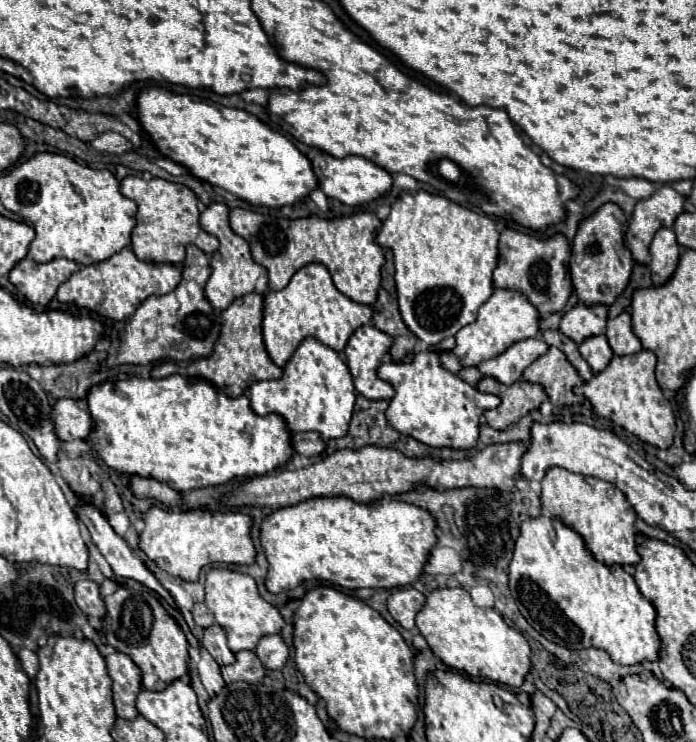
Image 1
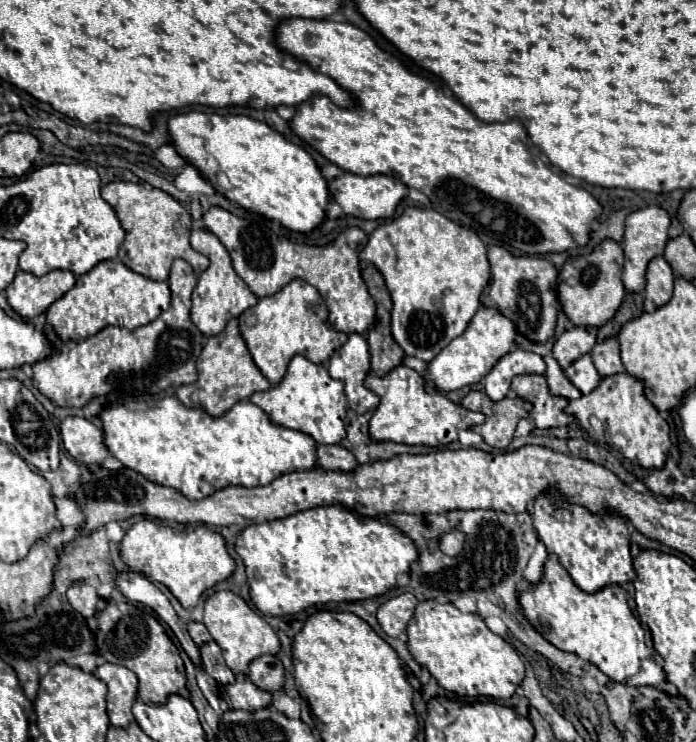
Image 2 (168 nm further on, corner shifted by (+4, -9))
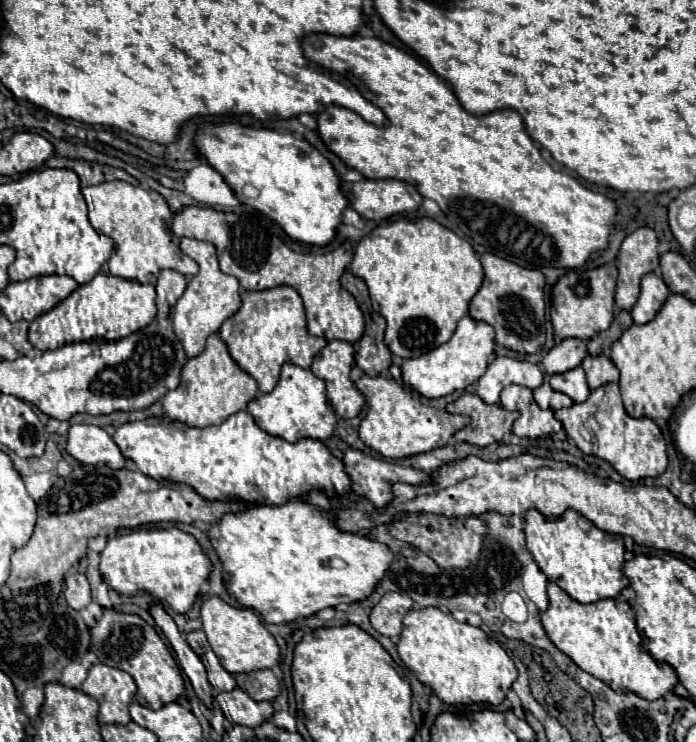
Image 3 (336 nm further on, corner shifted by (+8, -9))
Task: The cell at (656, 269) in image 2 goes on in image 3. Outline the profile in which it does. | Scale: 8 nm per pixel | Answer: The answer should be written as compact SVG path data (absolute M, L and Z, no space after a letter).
M654 272L646 274L642 278L640 298L634 304L634 308L632 308L634 324L646 324L646 322L650 322L656 316L656 312L660 310L660 306L664 304L664 300L666 300L668 294L670 294L670 290L668 290L666 282L658 274L654 274Z

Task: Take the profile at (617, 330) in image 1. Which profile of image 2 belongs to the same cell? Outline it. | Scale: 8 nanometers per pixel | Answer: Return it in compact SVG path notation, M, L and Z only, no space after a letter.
M608 338L602 344L596 344L594 350L590 352L590 356L592 356L592 362L594 362L598 374L604 378L624 372L624 366L620 360L620 346L614 338Z

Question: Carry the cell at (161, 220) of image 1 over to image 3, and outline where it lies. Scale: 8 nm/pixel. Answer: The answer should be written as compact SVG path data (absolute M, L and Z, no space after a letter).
M114 180L86 186L82 188L82 194L88 202L90 224L98 232L104 232L114 240L112 258L104 268L108 274L152 286L156 284L162 268L178 270L186 278L198 274L198 264L192 258L186 258L186 254L182 254L178 246L180 240L170 230L170 218L174 218L174 212L158 192L132 186L124 180Z

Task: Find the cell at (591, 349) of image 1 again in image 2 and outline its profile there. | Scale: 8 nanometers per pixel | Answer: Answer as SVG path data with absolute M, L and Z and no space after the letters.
M584 354L582 358L578 358L578 362L570 364L564 370L564 374L582 394L590 394L600 382L600 374L598 374L598 370L592 364L590 354Z

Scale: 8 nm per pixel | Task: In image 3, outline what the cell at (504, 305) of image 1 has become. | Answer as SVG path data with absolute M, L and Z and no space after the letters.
M464 316L458 322L456 332L446 344L430 350L428 354L422 354L420 358L402 360L400 362L402 378L408 386L418 390L426 398L440 398L440 396L452 394L454 390L464 390L466 386L474 384L486 372L486 366L494 356L494 346L496 346L494 338L496 334L490 324Z

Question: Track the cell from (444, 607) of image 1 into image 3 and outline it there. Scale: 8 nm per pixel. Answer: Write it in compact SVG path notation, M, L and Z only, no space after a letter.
M440 608L406 612L398 654L416 678L422 684L428 684L446 704L486 702L498 706L518 678L512 658L496 640L492 640L482 628L458 622L450 612L442 612Z

